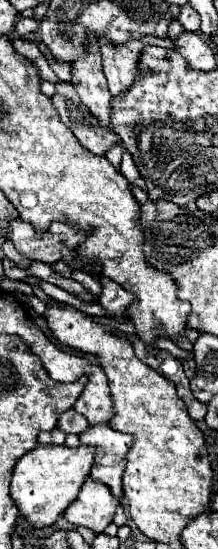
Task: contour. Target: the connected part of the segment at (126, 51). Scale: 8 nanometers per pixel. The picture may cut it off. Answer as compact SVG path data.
M142 38L140 42L128 42L128 46L108 46L108 42L100 42L104 74L108 78L108 88L114 98L124 96L134 84L136 66L140 60L140 52L146 46L158 46L174 49L170 38Z

